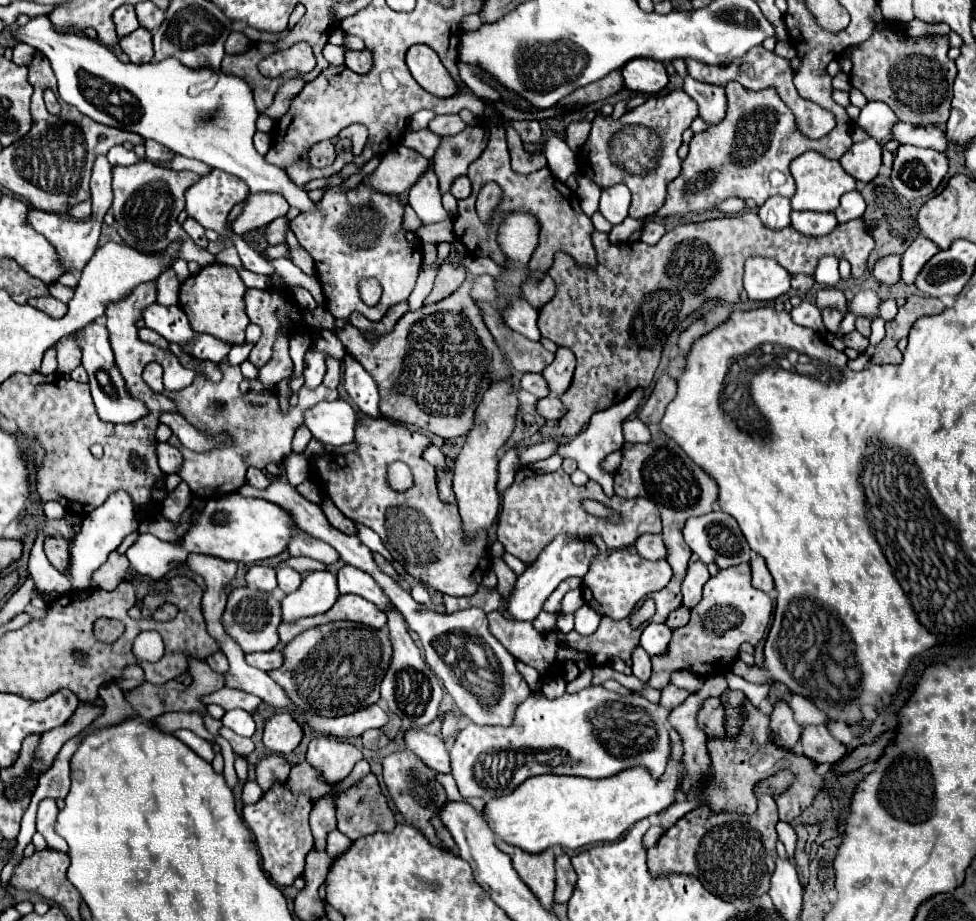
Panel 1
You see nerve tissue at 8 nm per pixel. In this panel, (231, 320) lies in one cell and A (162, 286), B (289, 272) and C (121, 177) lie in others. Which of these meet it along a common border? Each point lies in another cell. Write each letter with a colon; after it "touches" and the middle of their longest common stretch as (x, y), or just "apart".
A: touches (178, 293)
B: apart
C: touches (208, 264)

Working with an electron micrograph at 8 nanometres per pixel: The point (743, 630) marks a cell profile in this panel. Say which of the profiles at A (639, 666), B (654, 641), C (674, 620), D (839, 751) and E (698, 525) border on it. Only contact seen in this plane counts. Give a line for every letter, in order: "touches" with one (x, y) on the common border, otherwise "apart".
A: touches (650, 669)
B: touches (666, 646)
C: touches (684, 624)
D: apart
E: touches (735, 565)

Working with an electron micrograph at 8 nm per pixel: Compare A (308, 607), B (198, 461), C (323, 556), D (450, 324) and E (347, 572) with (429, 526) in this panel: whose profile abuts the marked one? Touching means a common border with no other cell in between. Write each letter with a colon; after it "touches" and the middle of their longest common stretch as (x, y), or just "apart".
A: apart
B: apart
C: apart
D: touches (406, 424)
E: apart

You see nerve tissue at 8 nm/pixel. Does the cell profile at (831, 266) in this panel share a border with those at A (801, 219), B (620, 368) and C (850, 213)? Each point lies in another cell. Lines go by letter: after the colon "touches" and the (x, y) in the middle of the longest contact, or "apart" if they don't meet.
A: apart
B: touches (824, 256)
C: apart

